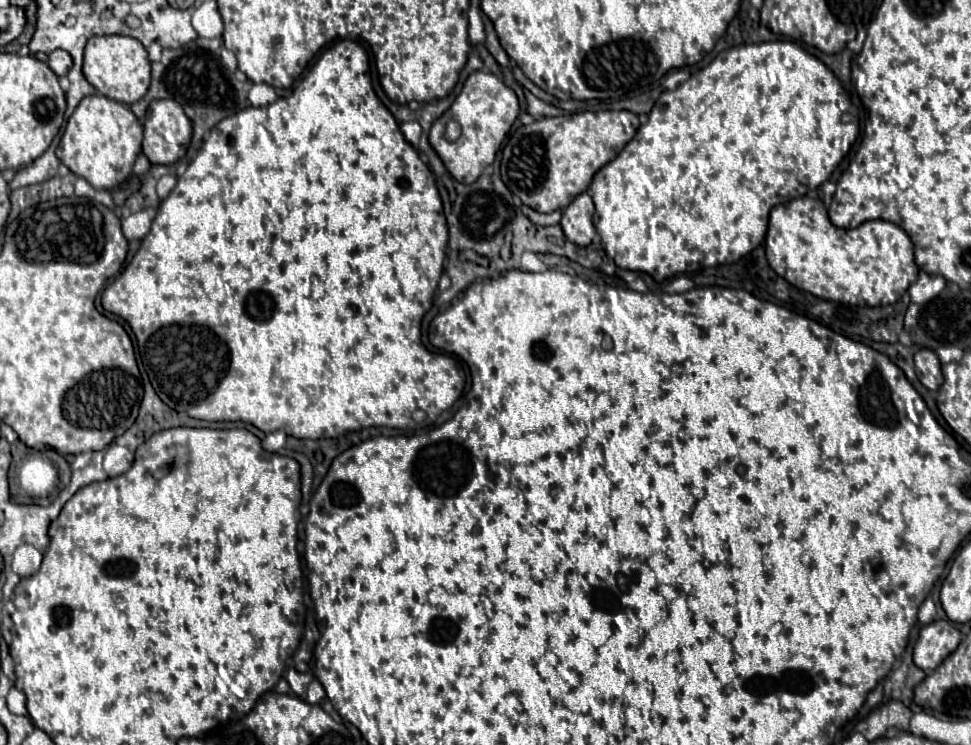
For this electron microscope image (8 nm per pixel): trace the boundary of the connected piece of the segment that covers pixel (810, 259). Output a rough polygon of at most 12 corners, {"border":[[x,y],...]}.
{"border":[[821,201],[771,211],[771,269],[835,303],[895,303],[917,279],[889,221],[839,229]]}

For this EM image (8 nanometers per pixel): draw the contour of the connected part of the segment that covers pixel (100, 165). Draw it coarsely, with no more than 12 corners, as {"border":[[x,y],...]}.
{"border":[[95,93],[71,113],[57,157],[95,189],[131,175],[143,127]]}

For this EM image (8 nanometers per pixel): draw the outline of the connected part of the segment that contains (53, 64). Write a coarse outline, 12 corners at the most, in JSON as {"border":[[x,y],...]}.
{"border":[[57,49],[47,65],[57,77],[67,75],[73,61],[67,51]]}

